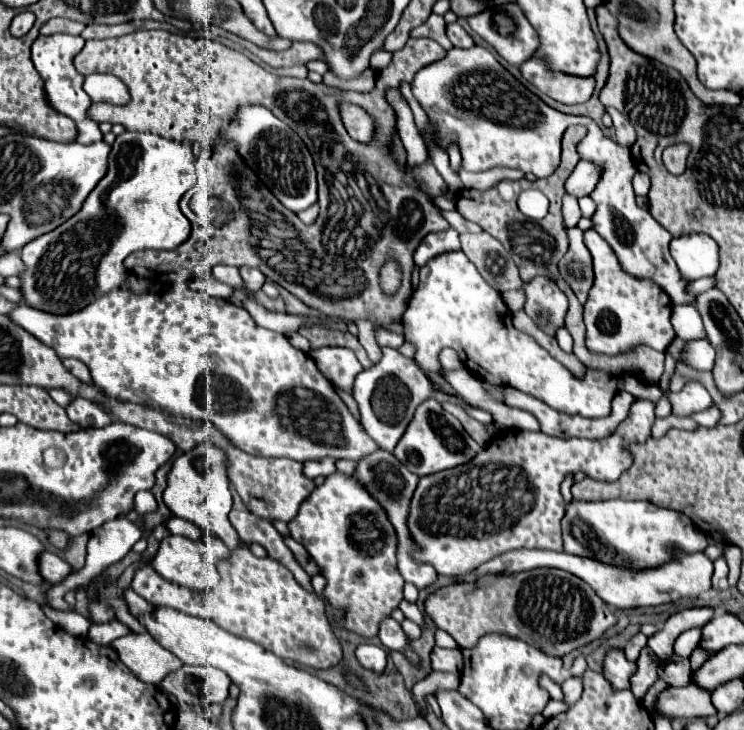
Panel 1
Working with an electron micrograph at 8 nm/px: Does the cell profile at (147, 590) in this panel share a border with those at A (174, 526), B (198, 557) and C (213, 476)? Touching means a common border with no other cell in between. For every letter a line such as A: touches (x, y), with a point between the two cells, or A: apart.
A: apart
B: touches (185, 586)
C: touches (238, 548)

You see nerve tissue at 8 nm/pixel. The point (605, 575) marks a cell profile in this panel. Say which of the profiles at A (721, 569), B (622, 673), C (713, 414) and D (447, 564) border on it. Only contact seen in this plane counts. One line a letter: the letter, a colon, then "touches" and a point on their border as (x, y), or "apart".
A: touches (712, 575)
B: apart
C: apart
D: touches (506, 552)

